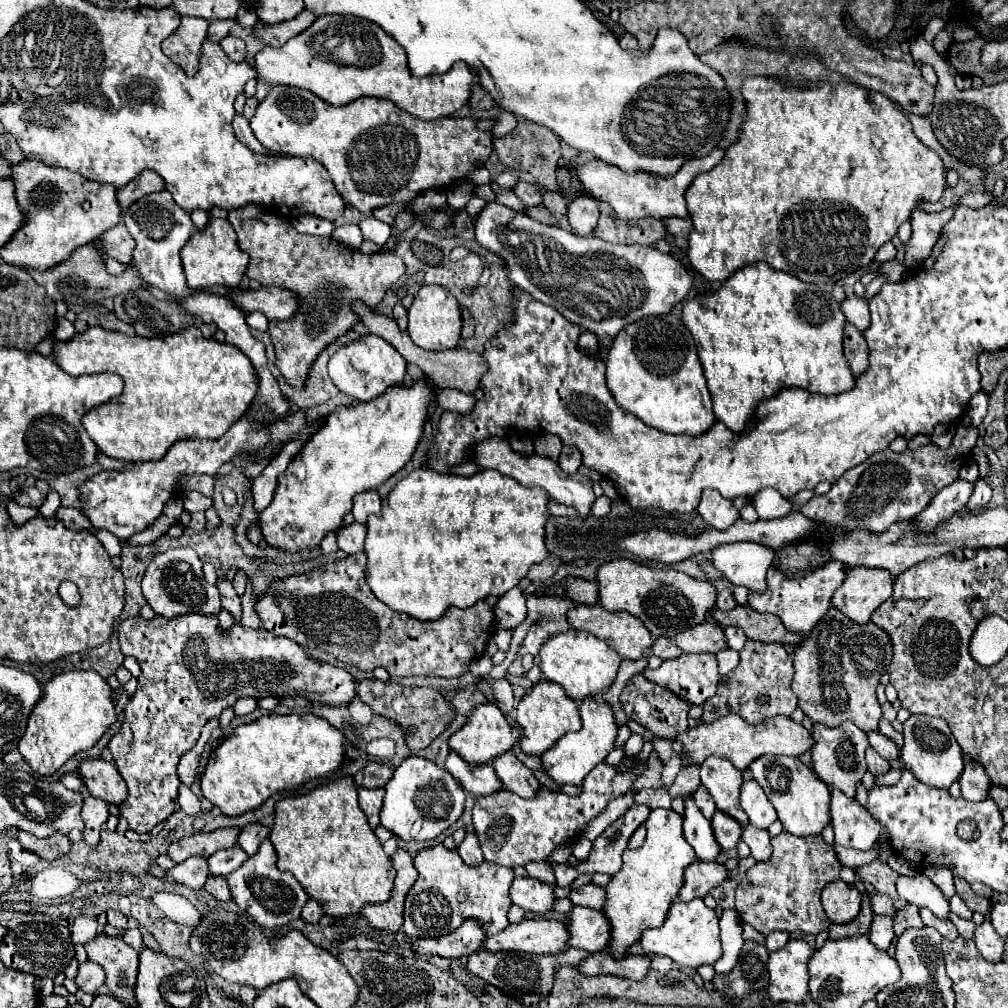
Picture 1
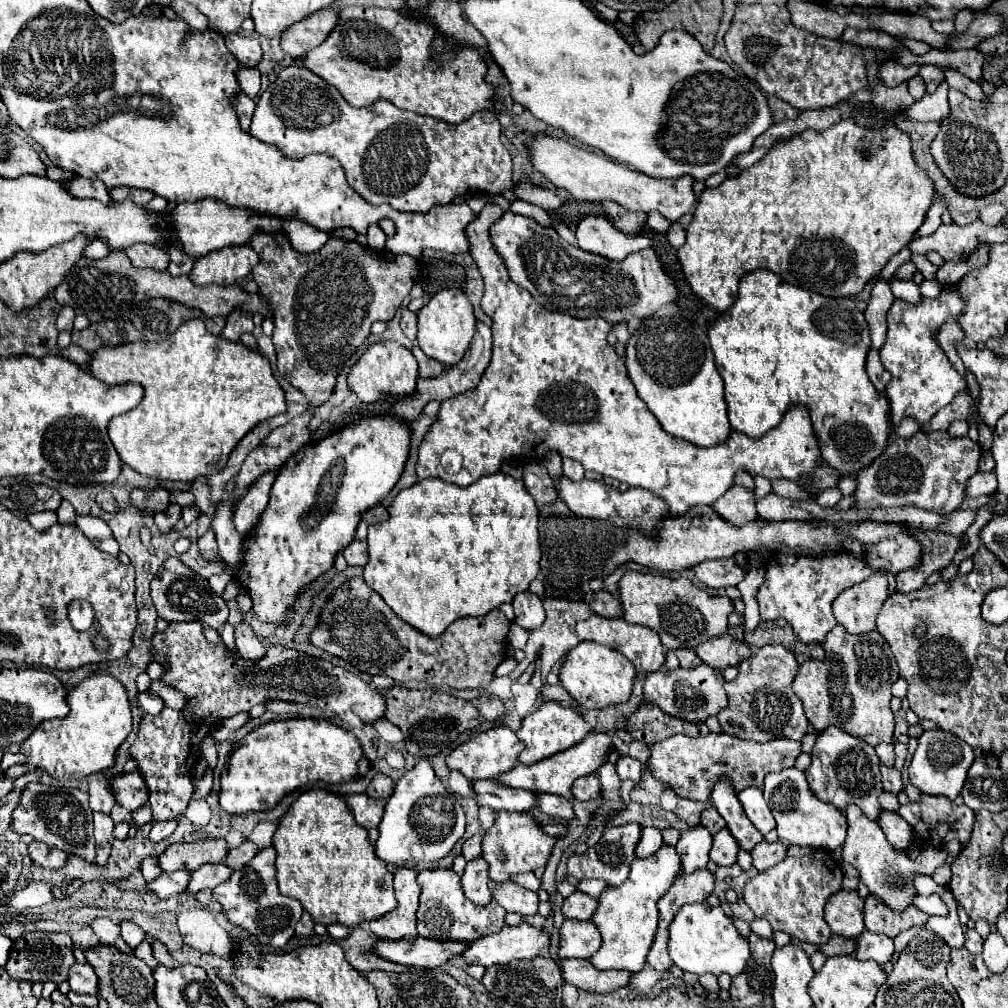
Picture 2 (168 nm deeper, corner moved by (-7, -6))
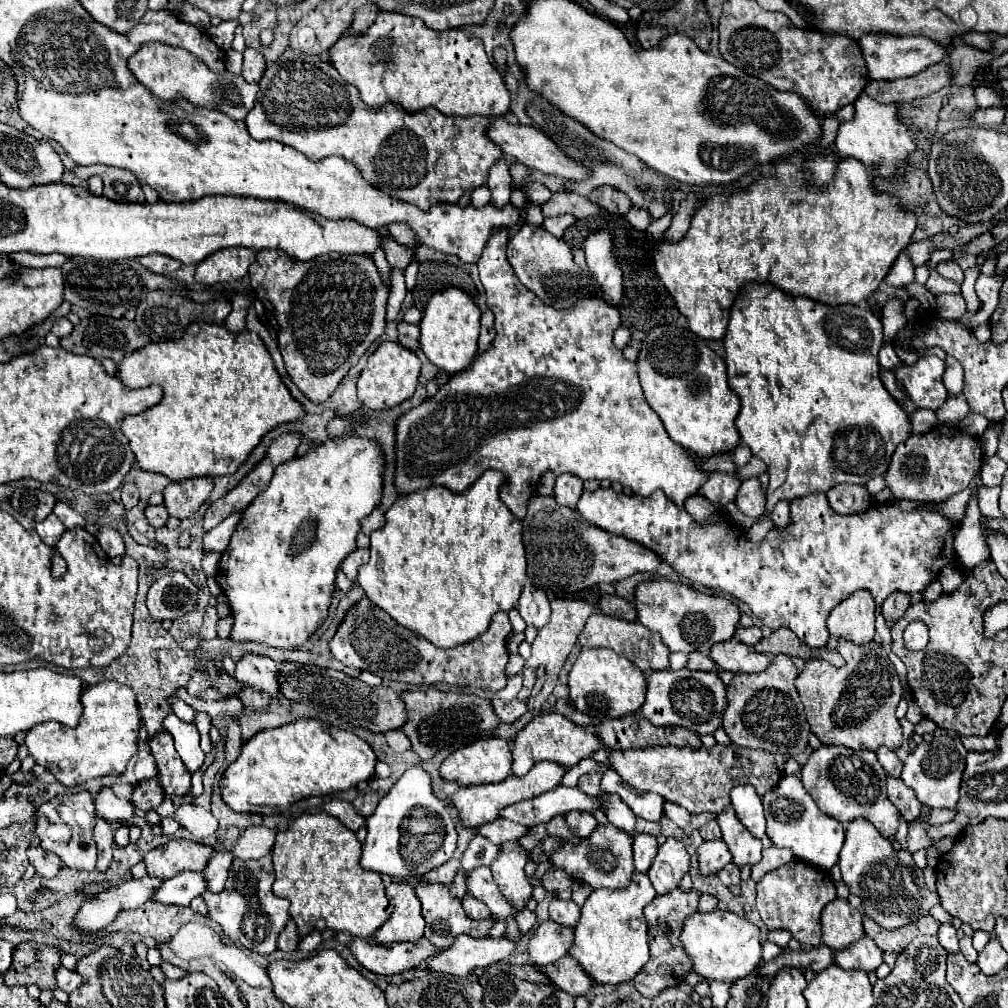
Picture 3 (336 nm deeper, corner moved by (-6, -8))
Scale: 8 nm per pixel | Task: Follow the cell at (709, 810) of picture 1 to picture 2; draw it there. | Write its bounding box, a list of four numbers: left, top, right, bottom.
[701,808,725,834]

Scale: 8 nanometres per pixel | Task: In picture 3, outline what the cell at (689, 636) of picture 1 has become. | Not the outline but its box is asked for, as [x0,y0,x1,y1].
[710,638,772,672]

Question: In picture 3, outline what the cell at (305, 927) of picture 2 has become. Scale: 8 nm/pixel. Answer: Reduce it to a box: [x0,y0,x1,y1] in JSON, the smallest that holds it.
[278,920,302,952]

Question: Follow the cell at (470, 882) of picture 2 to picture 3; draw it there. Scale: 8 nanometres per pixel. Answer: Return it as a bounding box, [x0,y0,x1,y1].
[462,894,490,920]

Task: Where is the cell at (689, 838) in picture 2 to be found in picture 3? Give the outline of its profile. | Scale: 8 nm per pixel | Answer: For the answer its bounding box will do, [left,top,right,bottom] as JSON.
[648,838,690,894]

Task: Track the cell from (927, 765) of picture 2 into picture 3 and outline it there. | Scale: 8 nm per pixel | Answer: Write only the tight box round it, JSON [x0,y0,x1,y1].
[900,734,968,808]

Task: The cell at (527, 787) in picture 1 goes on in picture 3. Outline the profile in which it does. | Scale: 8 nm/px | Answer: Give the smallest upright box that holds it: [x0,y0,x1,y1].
[564,810,598,838]

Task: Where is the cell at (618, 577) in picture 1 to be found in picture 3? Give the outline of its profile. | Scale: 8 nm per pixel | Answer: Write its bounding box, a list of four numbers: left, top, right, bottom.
[634,580,740,654]

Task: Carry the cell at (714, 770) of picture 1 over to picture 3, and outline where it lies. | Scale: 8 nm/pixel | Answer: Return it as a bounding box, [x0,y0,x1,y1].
[716,806,762,866]

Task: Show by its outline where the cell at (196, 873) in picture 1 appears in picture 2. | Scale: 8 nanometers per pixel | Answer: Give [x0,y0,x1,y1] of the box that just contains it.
[147,870,191,898]

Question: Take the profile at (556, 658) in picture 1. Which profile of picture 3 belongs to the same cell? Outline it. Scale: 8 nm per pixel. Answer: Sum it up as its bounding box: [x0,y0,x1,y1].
[568,648,646,720]

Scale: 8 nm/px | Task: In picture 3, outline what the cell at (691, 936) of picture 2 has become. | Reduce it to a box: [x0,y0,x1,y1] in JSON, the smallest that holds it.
[680,910,762,984]

